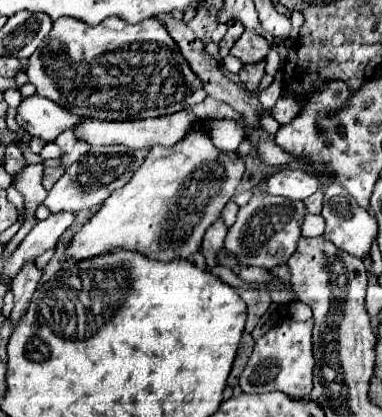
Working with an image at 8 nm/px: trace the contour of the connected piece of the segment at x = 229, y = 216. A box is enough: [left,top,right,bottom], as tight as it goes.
[221,200,239,227]

